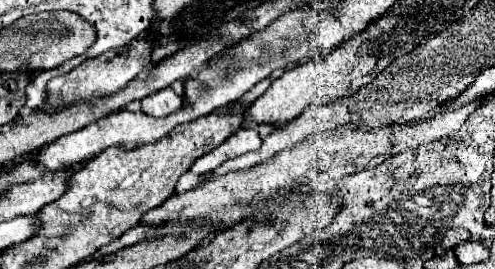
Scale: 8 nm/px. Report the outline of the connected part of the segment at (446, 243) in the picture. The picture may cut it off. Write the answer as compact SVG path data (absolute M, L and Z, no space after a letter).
M464 227L450 229L450 231L446 233L446 237L442 239L442 249L444 249L444 251L450 251L450 249L454 249L454 245L460 245L460 243L464 243L464 241L470 241L468 229L464 229Z

